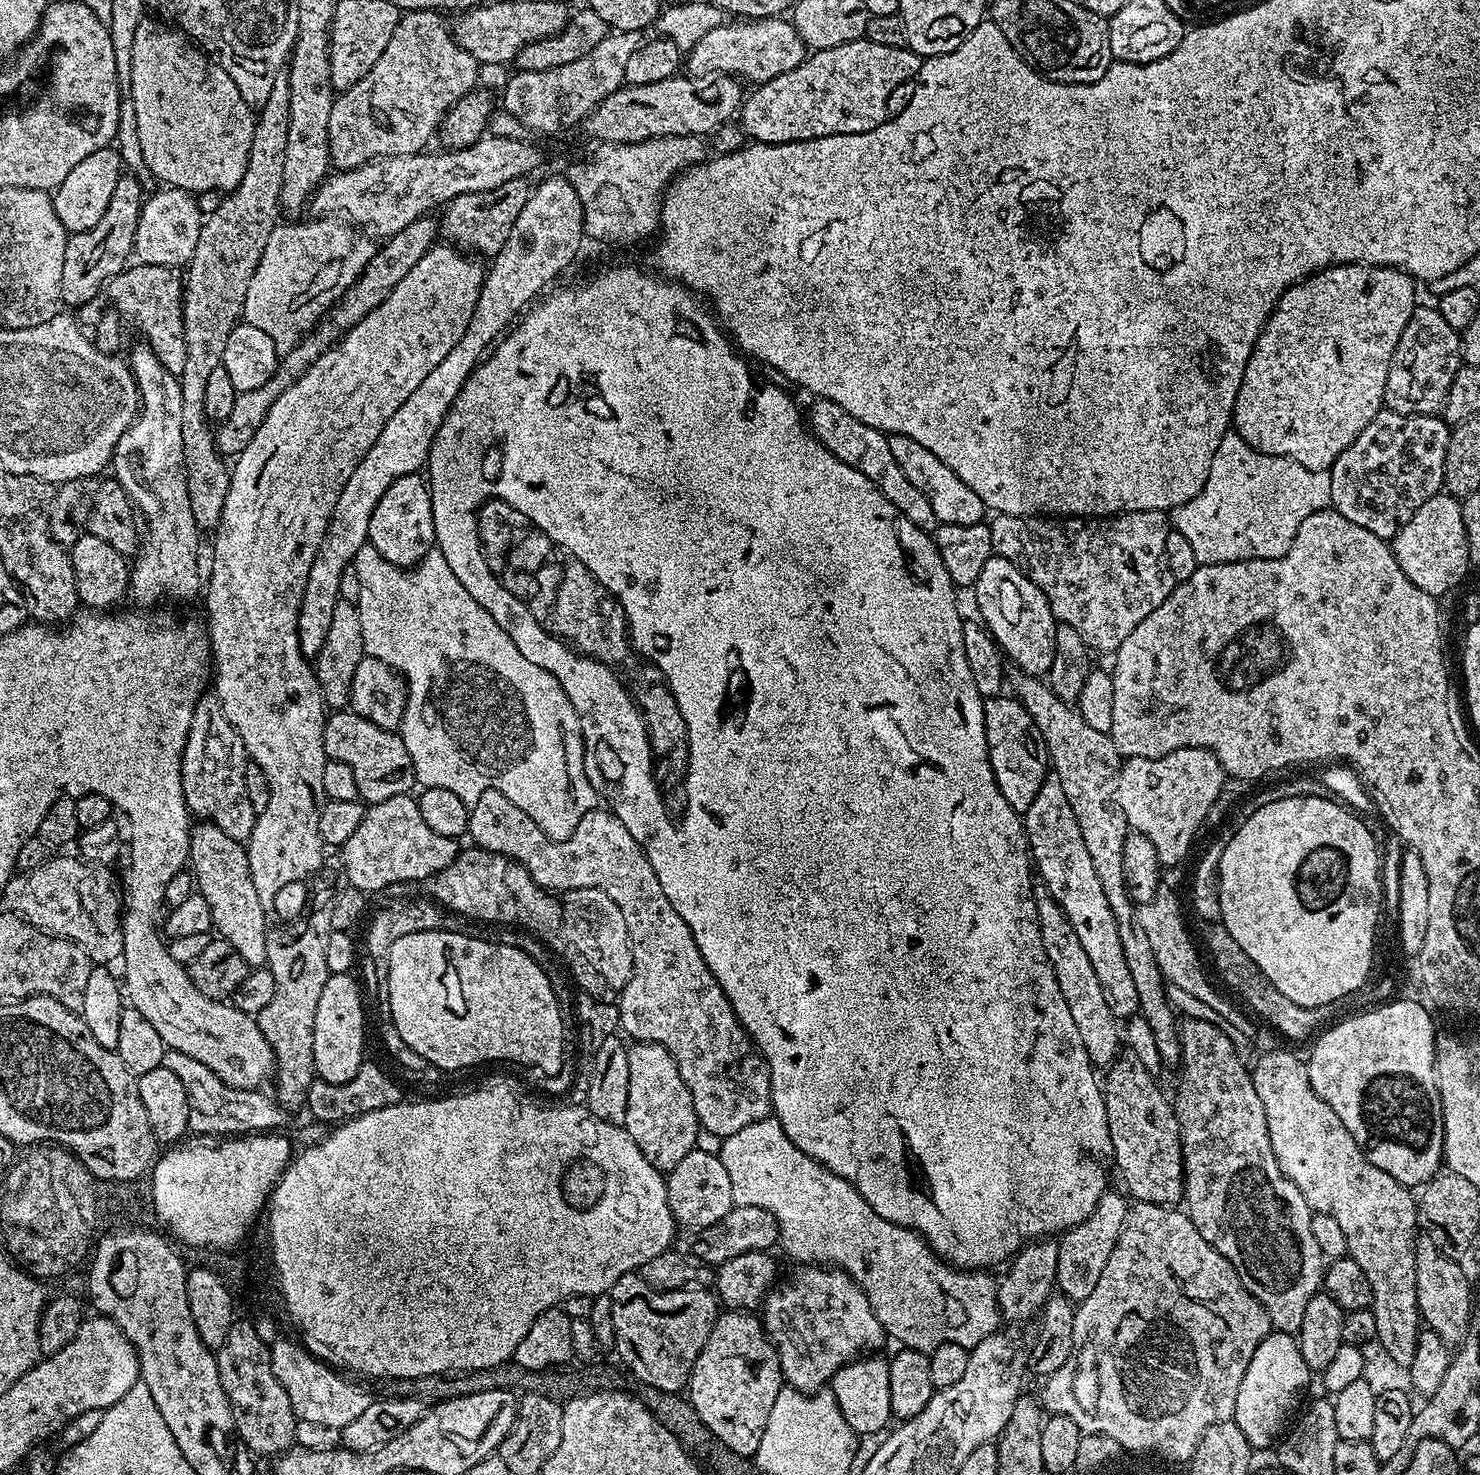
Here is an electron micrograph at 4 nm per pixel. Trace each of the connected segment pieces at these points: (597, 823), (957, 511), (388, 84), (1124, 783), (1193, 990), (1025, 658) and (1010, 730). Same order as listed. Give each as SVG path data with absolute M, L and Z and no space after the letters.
M491 788L482 794L482 798L478 798L478 802L470 805L467 835L469 837L472 836L471 843L475 847L485 848L494 854L502 854L503 856L509 856L511 860L517 860L528 871L530 878L534 878L534 882L538 887L547 888L553 894L563 894L575 888L601 888L606 894L610 894L610 898L614 898L618 910L622 910L622 918L626 918L626 930L632 943L632 976L628 980L628 985L619 989L618 992L618 996L620 996L620 1000L618 999L620 1011L619 1027L625 1037L633 1036L631 1038L633 1041L662 1046L674 1058L674 1062L678 1062L678 1074L682 1074L682 1082L686 1082L686 1090L690 1090L690 1098L694 1098L694 1110L702 1128L710 1130L711 1133L720 1137L726 1137L730 1134L738 1134L738 1130L742 1130L742 1126L750 1126L750 1122L765 1120L769 1116L772 1112L772 1095L770 1094L768 1064L765 1062L764 1057L754 1050L754 1045L749 1040L748 1033L745 1032L744 1027L740 1025L739 1018L734 1014L734 1010L730 1006L722 986L718 986L714 974L710 974L710 966L706 966L706 962L694 942L690 926L686 926L686 922L682 922L682 918L678 918L678 910L674 910L674 906L670 906L670 898L666 898L666 894L662 891L662 886L658 883L658 874L654 874L654 866L650 866L642 846L634 838L634 834L630 834L630 830L626 830L626 826L622 826L620 819L611 810L605 810L600 806L593 808L592 811L584 815L582 822L578 822L578 826L574 830L574 834L570 834L570 838L552 840L536 825L534 818L530 818L530 814L524 812L523 808L519 808L513 800L506 798L506 794Z
M906 434L889 435L888 441L890 451L894 453L894 462L898 462L902 474L910 478L913 486L918 486L918 490L922 490L939 523L974 526L985 519L986 509L982 498L978 498L978 494L974 494L974 490L970 490L970 486L966 486L966 482L962 482L962 478L958 478L958 474L954 474L950 466L946 466L946 462L941 462L935 454L930 454L930 450L914 442L914 438L906 438Z
M436 10L405 11L398 26L394 26L394 35L386 50L382 50L382 58L374 62L370 74L333 99L328 135L328 153L332 156L333 169L360 168L384 157L423 153L431 145L428 143L432 136L434 140L437 135L447 112L460 98L477 87L476 79L482 72L481 65L469 52L462 50L462 46L458 46L449 21L447 24L443 18Z
M1179 748L1162 758L1127 758L1118 774L1118 803L1131 831L1146 834L1165 869L1180 864L1192 848L1196 831L1205 827L1210 806L1226 783L1224 767L1210 750Z
M1168 886L1159 888L1150 902L1139 905L1138 919L1142 930L1146 930L1146 938L1150 938L1150 947L1154 949L1154 958L1158 962L1160 973L1163 974L1165 981L1167 981L1171 987L1173 984L1178 991L1185 992L1188 996L1193 996L1198 1003L1205 1004L1210 1011L1217 1012L1217 1014L1221 1016L1219 1019L1223 1021L1237 1037L1240 1035L1245 1036L1248 1040L1254 1039L1256 1036L1257 1021L1255 1019L1252 1021L1246 1013L1239 1012L1230 1001L1223 1000L1223 998L1216 993L1217 985L1215 983L1212 985L1211 982L1204 977L1205 961L1202 959L1201 949L1198 947L1194 936L1194 941L1192 941L1192 936L1188 933L1188 924L1184 921L1184 912L1180 909L1180 900L1168 889Z
M994 554L986 566L982 566L982 574L978 574L978 582L974 585L975 592L979 619L992 633L1001 653L1008 660L1012 659L1011 663L1022 672L1039 678L1047 674L1050 662L1054 662L1054 634L1058 621L1053 618L1042 590L1009 560Z
M1011 695L989 696L984 702L984 734L990 766L994 770L998 790L1002 790L1002 798L1010 802L1015 812L1022 814L1030 810L1034 794L1038 794L1050 775L1047 743L1030 714Z

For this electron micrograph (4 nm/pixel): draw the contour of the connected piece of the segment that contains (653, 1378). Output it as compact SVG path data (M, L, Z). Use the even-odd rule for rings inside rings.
M629 1274L614 1282L612 1299L612 1332L616 1335L616 1352L620 1360L641 1380L641 1385L663 1392L679 1393L687 1385L698 1354L710 1338L710 1330L718 1315L718 1300L707 1287L693 1286L678 1290L651 1288L638 1274Z

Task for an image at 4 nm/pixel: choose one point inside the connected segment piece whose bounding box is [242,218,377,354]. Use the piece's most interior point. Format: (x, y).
(305, 269)

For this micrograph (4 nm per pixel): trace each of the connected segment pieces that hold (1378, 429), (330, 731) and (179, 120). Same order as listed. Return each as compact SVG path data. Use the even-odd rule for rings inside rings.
M1381 410L1379 414L1338 454L1330 469L1331 507L1335 508L1342 518L1350 518L1362 526L1362 530L1370 530L1370 534L1378 534L1378 538L1391 541L1410 518L1414 518L1418 506L1430 498L1444 486L1444 467L1446 466L1446 446L1448 445L1449 425L1439 415L1407 416L1397 412Z
M336 710L324 721L324 753L329 760L346 762L350 770L354 770L354 782L358 782L358 794L365 805L386 802L386 798L394 798L411 793L416 784L416 775L412 772L412 759L402 742L402 738L393 729L374 726L366 718L362 718L351 710Z
M145 18L135 31L132 100L137 110L142 156L157 181L193 194L204 191L218 191L222 194L238 186L253 144L253 109L242 98L230 74L222 70L220 64L183 32L169 26L163 19Z

